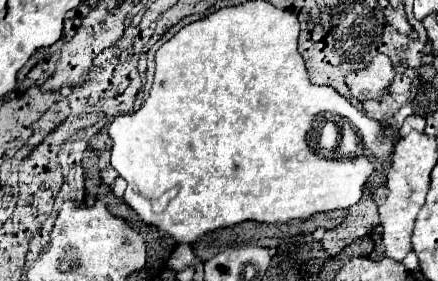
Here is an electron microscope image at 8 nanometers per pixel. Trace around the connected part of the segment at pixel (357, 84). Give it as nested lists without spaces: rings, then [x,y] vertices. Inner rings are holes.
[[[378,54],[364,70],[346,74],[346,84],[350,88],[350,94],[364,102],[368,98],[380,98],[382,92],[388,88],[388,84],[394,78],[392,62],[386,54]]]

